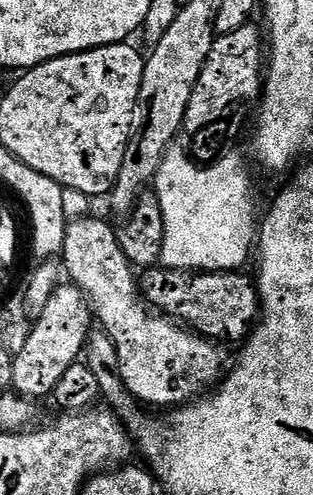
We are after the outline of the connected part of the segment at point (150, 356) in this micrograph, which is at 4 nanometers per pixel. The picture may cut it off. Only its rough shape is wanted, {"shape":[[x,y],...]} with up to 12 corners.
{"shape":[[72,220],[59,259],[138,403],[179,407],[224,350],[151,309],[114,225]]}

